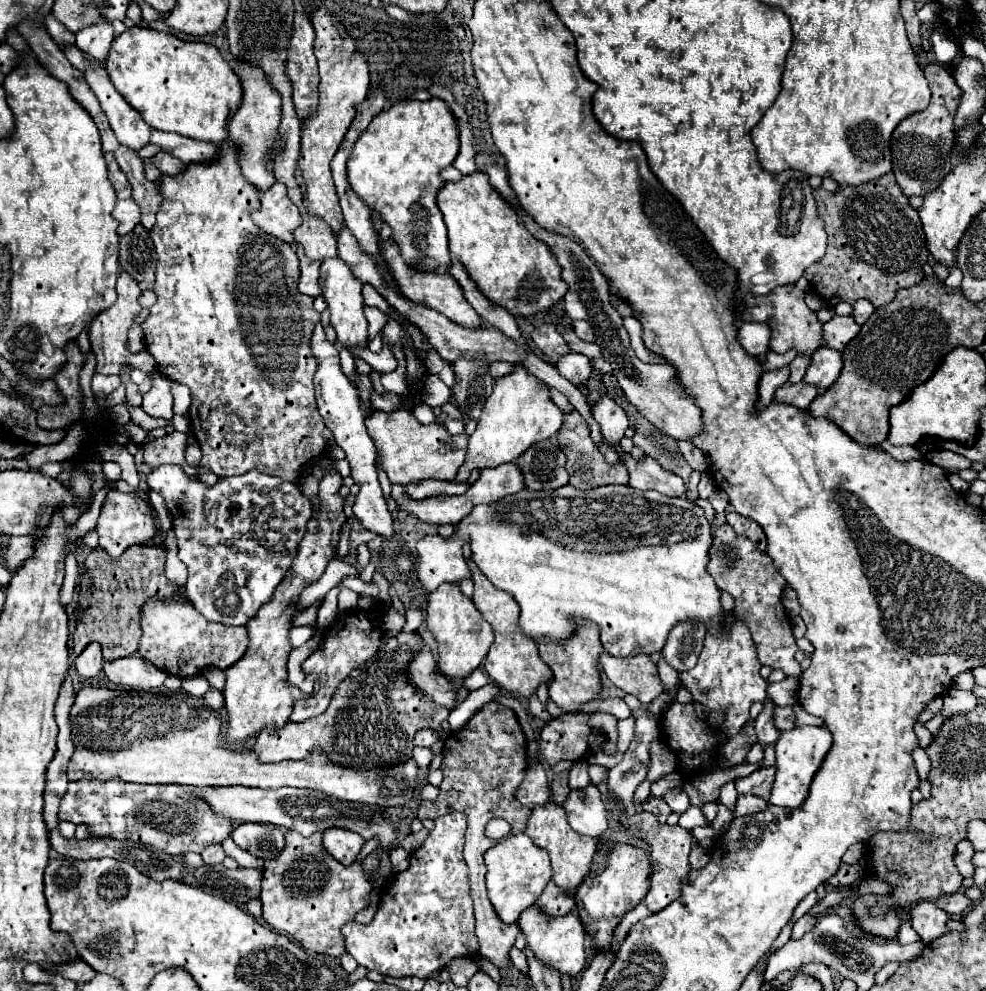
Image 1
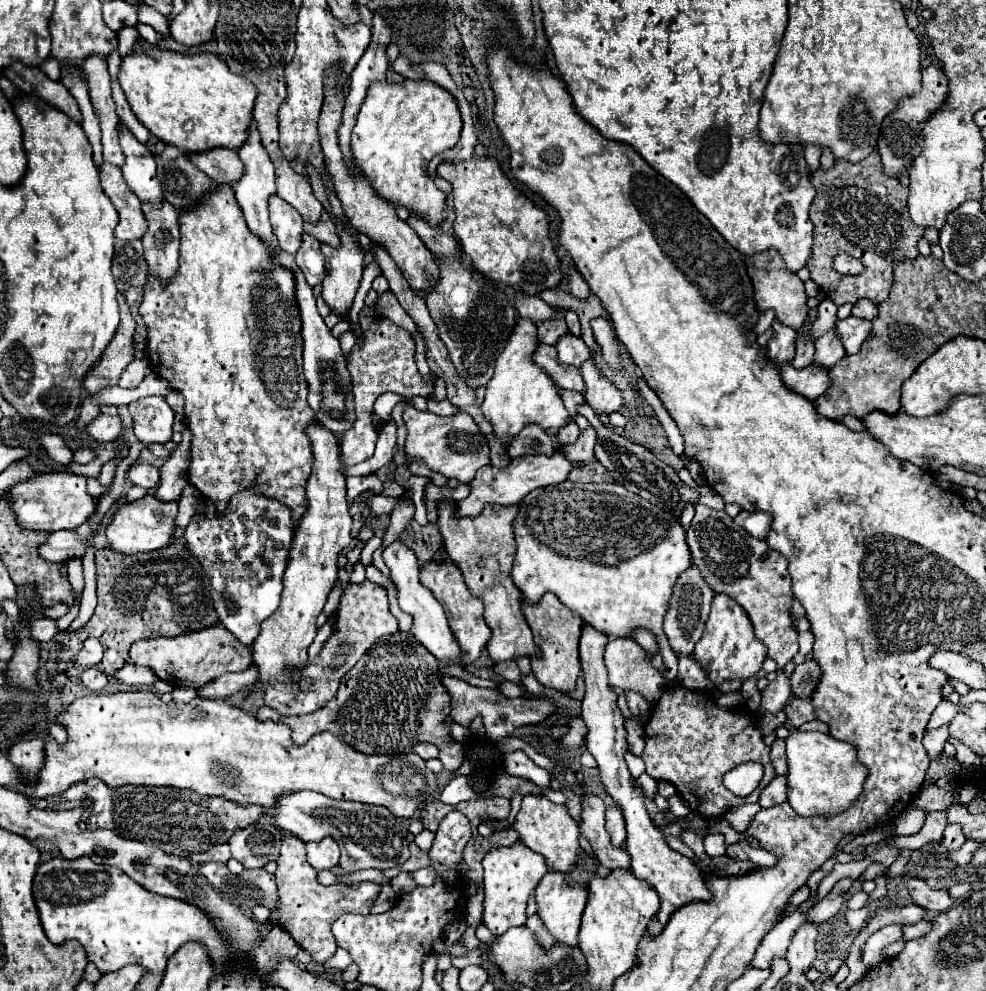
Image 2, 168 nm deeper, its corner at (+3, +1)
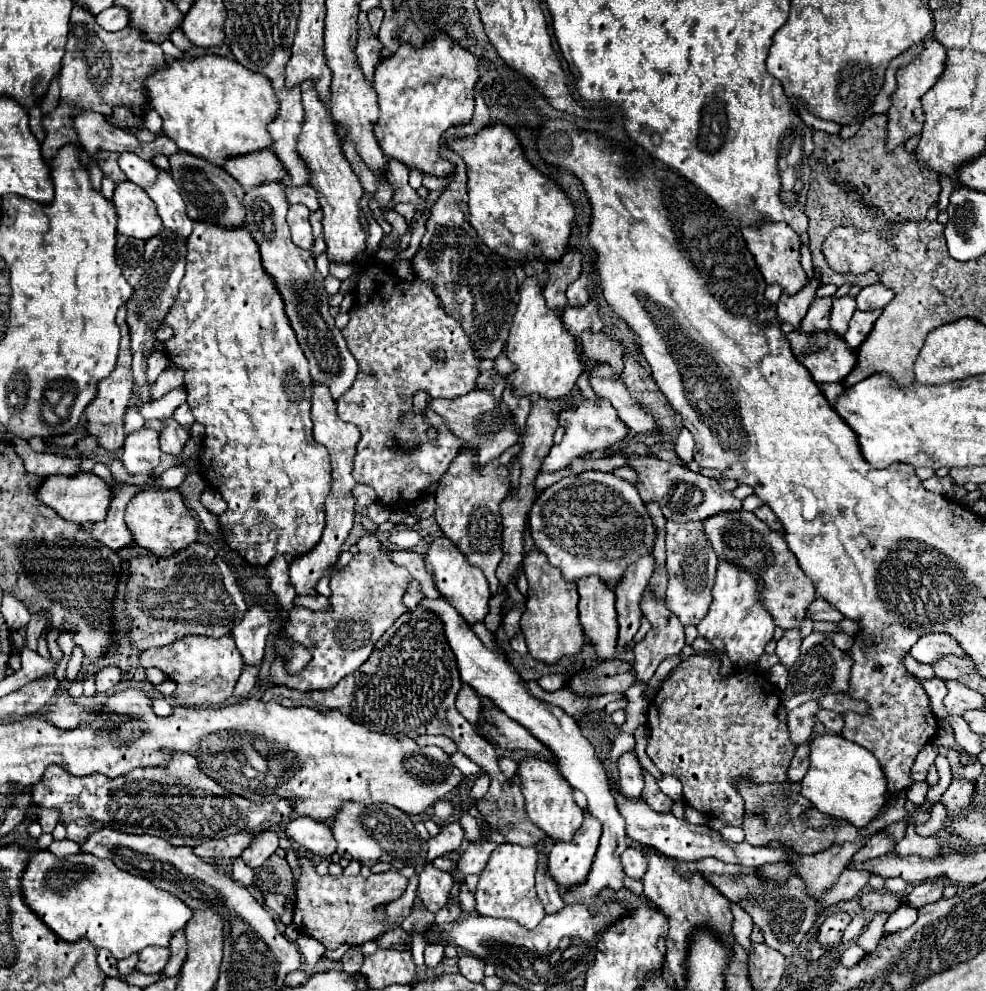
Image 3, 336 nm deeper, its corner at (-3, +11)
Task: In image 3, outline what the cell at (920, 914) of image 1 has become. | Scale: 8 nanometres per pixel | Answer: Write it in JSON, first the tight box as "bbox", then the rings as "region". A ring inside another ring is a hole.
{"bbox":[860,892,904,914],"region":[[[864,892],[860,896],[860,904],[862,908],[878,914],[878,912],[886,912],[886,914],[892,914],[896,912],[900,906],[904,906],[904,902],[890,894],[890,892]]]}

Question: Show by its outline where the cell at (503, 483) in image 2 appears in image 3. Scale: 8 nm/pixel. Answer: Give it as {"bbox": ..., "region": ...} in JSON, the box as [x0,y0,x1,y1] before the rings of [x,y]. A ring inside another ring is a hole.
{"bbox":[540,398,626,472],"region":[[[598,398],[598,402],[582,400],[582,404],[576,410],[562,411],[558,417],[560,420],[568,422],[566,434],[564,434],[564,440],[560,444],[554,444],[550,448],[550,452],[542,460],[540,472],[560,472],[560,470],[568,468],[574,460],[586,458],[586,456],[594,454],[596,450],[604,450],[604,448],[612,446],[614,442],[618,442],[618,440],[622,440],[626,436],[624,422],[618,418],[612,404],[608,400],[604,400],[604,398]]]}

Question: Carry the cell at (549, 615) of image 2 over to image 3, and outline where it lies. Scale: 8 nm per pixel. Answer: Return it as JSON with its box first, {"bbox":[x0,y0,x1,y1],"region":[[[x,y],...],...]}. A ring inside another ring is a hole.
{"bbox":[520,550,586,664],"region":[[[532,550],[528,558],[524,558],[524,570],[528,576],[528,604],[522,614],[520,626],[526,638],[526,646],[530,656],[540,662],[556,664],[564,656],[576,656],[586,644],[580,620],[578,620],[578,590],[574,584],[566,582],[558,568],[550,566],[546,556],[538,550]]]}

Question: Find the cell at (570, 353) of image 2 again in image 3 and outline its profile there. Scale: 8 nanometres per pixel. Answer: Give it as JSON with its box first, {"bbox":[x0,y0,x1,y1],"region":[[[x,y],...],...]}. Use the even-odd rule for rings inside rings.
{"bbox":[562,302,602,338],"region":[[[590,302],[582,308],[572,308],[568,306],[564,310],[564,316],[562,316],[562,322],[566,326],[566,330],[574,336],[574,338],[580,338],[580,334],[584,330],[590,330],[590,332],[600,332],[602,330],[602,320],[596,312],[596,304]]]}

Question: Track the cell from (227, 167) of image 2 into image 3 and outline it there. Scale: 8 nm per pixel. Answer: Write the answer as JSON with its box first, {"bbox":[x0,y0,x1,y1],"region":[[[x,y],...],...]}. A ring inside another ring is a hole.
{"bbox":[224,148,286,188],"region":[[[270,148],[252,152],[248,156],[232,156],[224,162],[224,170],[228,170],[228,174],[244,188],[270,180],[284,180],[286,176],[282,164]]]}

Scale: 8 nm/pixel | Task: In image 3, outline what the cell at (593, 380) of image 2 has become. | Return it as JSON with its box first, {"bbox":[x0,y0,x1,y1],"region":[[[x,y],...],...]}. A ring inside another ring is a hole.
{"bbox":[580,332,624,372],"region":[[[584,332],[580,336],[582,340],[582,352],[586,358],[590,360],[596,360],[600,364],[610,364],[614,372],[622,372],[624,370],[624,362],[622,362],[622,346],[620,342],[608,338],[606,334],[598,332],[598,334],[592,334],[592,332]]]}

